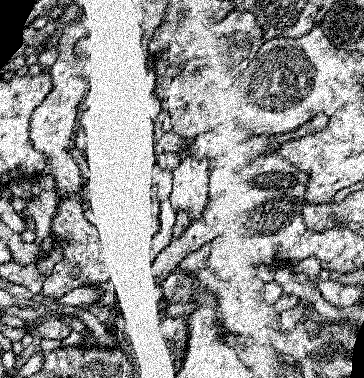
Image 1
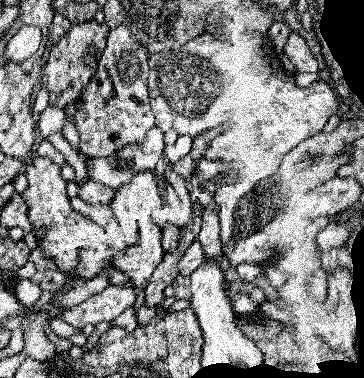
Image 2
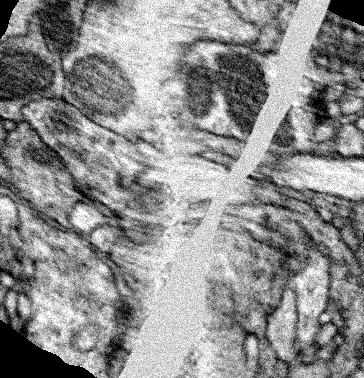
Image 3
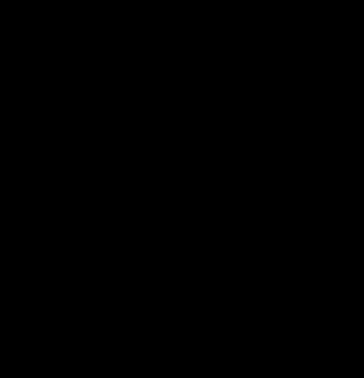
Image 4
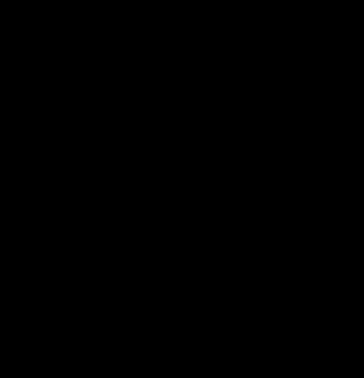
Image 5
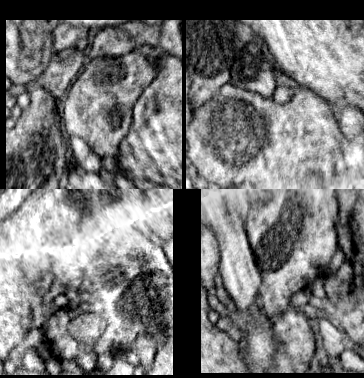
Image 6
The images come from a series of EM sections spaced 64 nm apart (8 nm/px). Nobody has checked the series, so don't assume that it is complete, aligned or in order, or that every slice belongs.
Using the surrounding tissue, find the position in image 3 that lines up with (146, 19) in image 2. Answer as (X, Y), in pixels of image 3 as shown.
(33, 82)

